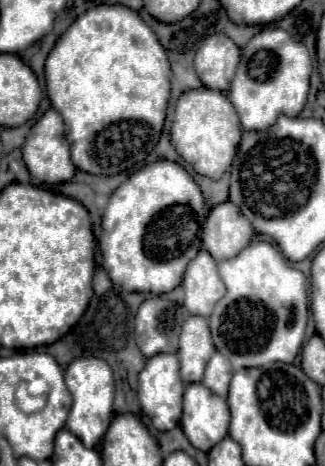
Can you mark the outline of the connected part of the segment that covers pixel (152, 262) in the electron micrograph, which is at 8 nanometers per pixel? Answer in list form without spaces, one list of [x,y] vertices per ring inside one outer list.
[[[152,162],[120,184],[108,200],[102,216],[106,238],[100,240],[102,268],[114,284],[128,292],[164,294],[174,290],[182,282],[186,264],[200,250],[206,216],[208,208],[194,178],[178,162]]]

